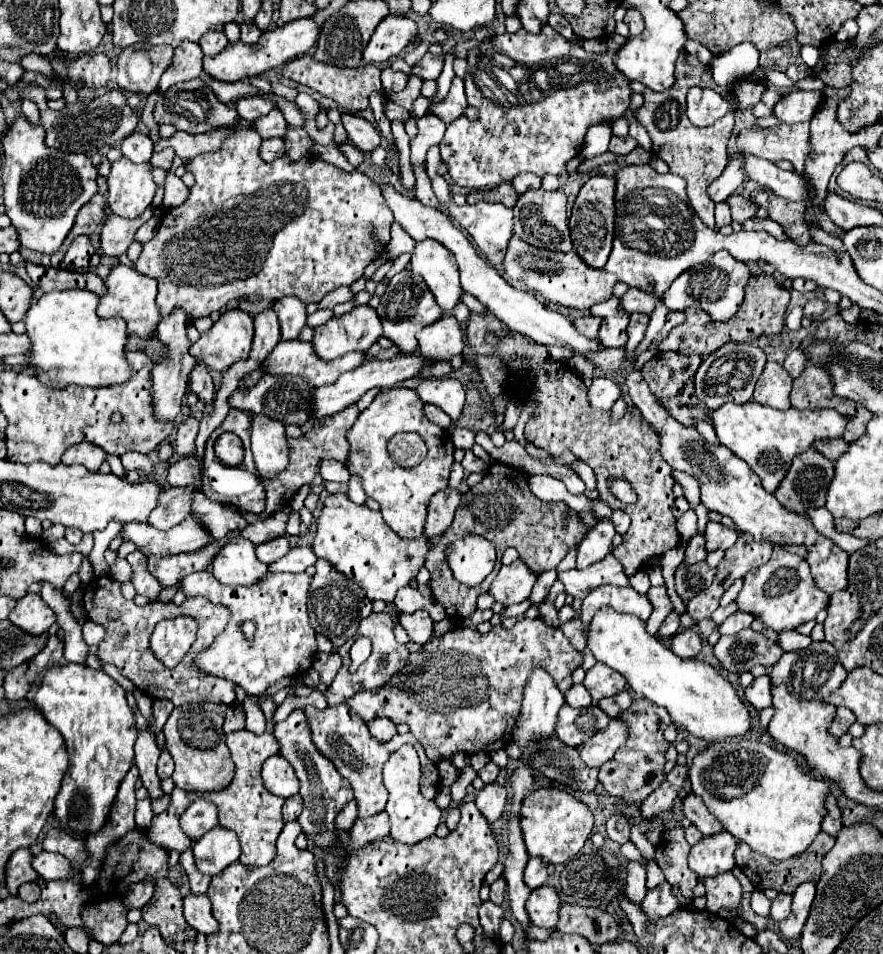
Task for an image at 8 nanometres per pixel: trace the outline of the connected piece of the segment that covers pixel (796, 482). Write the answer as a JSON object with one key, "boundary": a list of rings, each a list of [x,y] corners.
{"boundary":[[[815,449],[793,459],[781,487],[773,493],[775,499],[797,515],[807,515],[809,509],[825,505],[827,487],[833,479],[833,463]]]}

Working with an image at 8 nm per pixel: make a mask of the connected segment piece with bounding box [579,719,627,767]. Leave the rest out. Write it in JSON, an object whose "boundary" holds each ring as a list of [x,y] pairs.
{"boundary":[[[611,719],[605,729],[595,733],[591,739],[585,741],[583,747],[579,747],[581,759],[589,767],[601,767],[603,763],[611,761],[615,751],[625,745],[627,739],[627,727],[619,719]]]}

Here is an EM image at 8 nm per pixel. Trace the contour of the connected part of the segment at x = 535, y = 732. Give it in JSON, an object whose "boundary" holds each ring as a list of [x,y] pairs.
{"boundary":[[[537,667],[523,691],[521,715],[513,729],[513,741],[519,747],[525,747],[531,739],[553,735],[557,713],[563,703],[565,699],[557,689],[557,683],[553,683],[545,669]]]}

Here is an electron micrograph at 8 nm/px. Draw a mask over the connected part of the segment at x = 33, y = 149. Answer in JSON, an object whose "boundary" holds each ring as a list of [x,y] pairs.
{"boundary":[[[23,115],[15,119],[3,139],[3,199],[5,213],[19,233],[23,247],[53,253],[73,227],[77,211],[97,193],[97,167],[87,155],[71,155],[45,145],[45,129],[29,125]]]}

